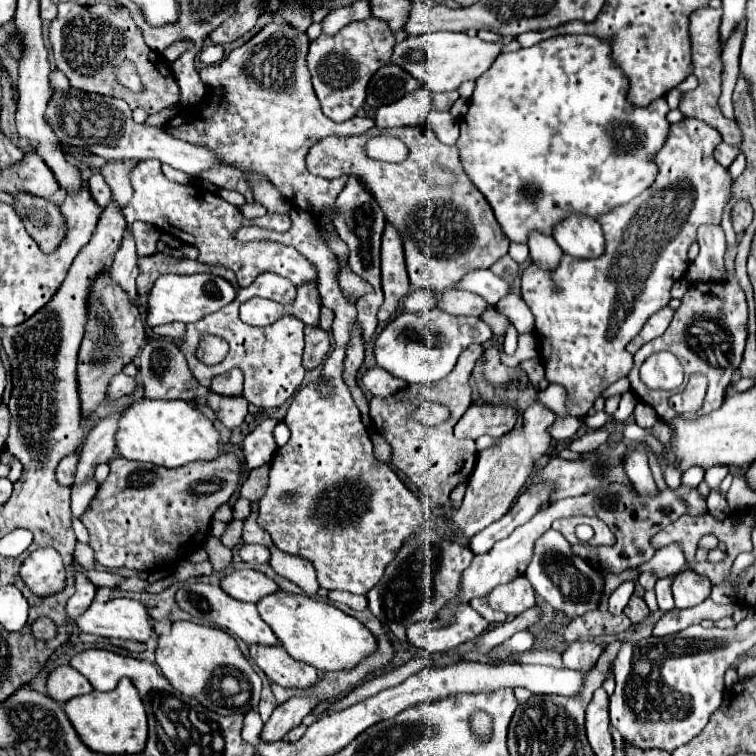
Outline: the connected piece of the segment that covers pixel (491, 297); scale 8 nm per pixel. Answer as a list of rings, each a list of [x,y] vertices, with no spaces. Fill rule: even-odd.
[[[474,270],[474,272],[468,272],[458,284],[450,286],[448,290],[468,290],[468,292],[474,292],[478,296],[482,296],[488,304],[496,304],[502,296],[506,296],[510,292],[510,286],[496,274],[492,274],[490,270]]]

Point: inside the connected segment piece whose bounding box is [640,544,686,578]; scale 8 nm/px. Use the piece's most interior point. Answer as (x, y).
(669, 559)

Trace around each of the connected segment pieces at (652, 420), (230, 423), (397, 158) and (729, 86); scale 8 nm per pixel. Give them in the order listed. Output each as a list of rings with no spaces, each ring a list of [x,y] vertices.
[[[638,402],[636,408],[634,408],[634,422],[646,430],[650,430],[654,424],[656,424],[656,412],[652,406],[644,404],[644,402]]]
[[[210,392],[206,396],[206,404],[216,412],[216,418],[230,430],[238,428],[248,414],[248,402],[244,400],[244,396],[228,398],[228,396],[216,396],[214,392]]]
[[[374,136],[366,142],[364,152],[372,160],[384,160],[384,162],[402,162],[408,156],[408,148],[404,142],[392,136]]]
[[[742,24],[728,36],[728,40],[722,46],[722,60],[724,60],[724,72],[722,72],[722,96],[720,96],[720,108],[724,116],[734,118],[732,112],[732,90],[738,78],[738,58],[740,58],[740,48],[742,48]]]

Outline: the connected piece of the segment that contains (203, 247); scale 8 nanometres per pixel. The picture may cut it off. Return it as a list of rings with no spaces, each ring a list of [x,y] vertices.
[[[140,160],[130,170],[130,184],[132,184],[134,196],[128,204],[128,210],[124,208],[124,220],[128,220],[128,224],[140,220],[140,222],[154,224],[156,228],[162,228],[162,232],[166,232],[166,234],[172,232],[184,244],[192,244],[198,248],[198,252],[200,252],[198,262],[212,264],[212,266],[220,264],[220,266],[230,268],[236,274],[238,284],[242,288],[250,286],[254,282],[254,278],[262,272],[274,272],[278,276],[284,276],[294,286],[300,286],[304,282],[318,282],[316,266],[308,258],[304,258],[296,248],[282,246],[276,242],[246,242],[246,244],[242,244],[232,238],[234,230],[238,230],[240,226],[250,226],[250,224],[260,226],[260,228],[270,228],[276,232],[286,232],[290,228],[288,216],[266,214],[258,220],[246,220],[236,206],[220,200],[216,194],[204,192],[196,184],[182,186],[178,182],[168,180],[160,170],[158,160]]]

